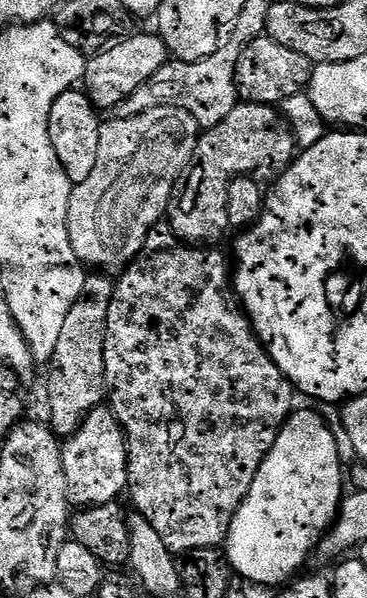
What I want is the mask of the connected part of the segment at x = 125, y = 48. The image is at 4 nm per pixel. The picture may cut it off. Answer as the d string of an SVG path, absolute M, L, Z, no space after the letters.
M156 34L150 36L126 35L115 44L110 44L103 52L98 52L86 63L83 91L89 97L94 108L98 110L112 110L119 106L143 82L147 82L170 59L169 51L161 37Z

